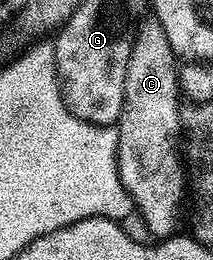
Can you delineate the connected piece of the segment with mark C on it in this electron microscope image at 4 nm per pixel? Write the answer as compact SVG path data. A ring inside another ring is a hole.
M148 17L148 20L141 27L137 26L134 31L132 52L126 69L122 113L119 123L114 127L114 167L120 172L120 181L128 191L129 200L145 219L154 237L171 237L177 234L180 206L183 203L185 206L186 203L186 167L182 162L181 148L178 146L178 140L182 135L180 130L182 96L177 83L177 70L178 59L170 49L170 41L166 41L162 25L154 17Z

